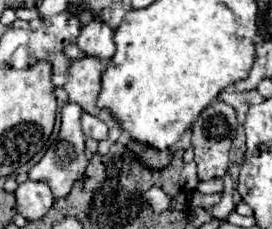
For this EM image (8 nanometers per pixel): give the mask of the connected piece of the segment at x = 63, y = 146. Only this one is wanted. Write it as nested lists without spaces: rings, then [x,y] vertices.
[[[65,104],[63,106],[61,128],[59,128],[59,136],[57,136],[55,144],[51,144],[49,150],[45,152],[45,156],[29,170],[29,178],[45,182],[51,188],[55,198],[61,198],[61,196],[69,194],[75,180],[83,178],[87,162],[89,162],[85,158],[85,134],[81,130],[81,114],[83,114],[83,110],[79,108],[79,104]]]

